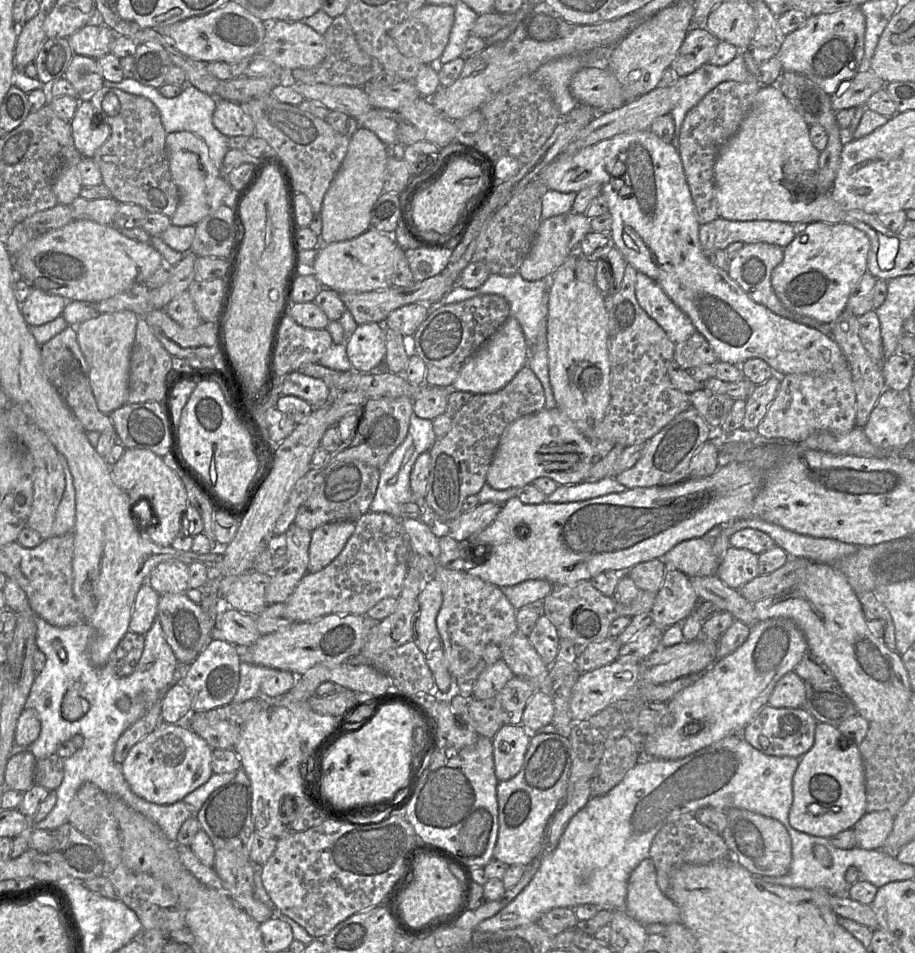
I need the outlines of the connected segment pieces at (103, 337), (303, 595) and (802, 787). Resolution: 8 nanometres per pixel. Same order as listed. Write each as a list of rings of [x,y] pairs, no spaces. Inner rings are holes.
[[[130,310],[100,313],[73,326],[80,349],[89,366],[89,378],[99,410],[111,414],[127,404],[129,393],[130,358],[136,336],[138,315]]]
[[[368,511],[355,522],[355,530],[340,554],[320,571],[308,572],[284,602],[287,615],[295,622],[315,620],[329,614],[366,615],[380,600],[399,596],[412,557],[409,537],[402,528],[401,520],[385,512]]]
[[[818,722],[815,741],[801,758],[793,776],[793,802],[789,823],[798,831],[831,838],[852,829],[866,813],[865,772],[859,747],[846,743],[847,738],[833,725]]]

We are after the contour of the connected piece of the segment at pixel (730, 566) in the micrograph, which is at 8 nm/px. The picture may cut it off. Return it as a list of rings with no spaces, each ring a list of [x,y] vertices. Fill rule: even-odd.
[[[729,547],[719,561],[716,576],[738,590],[758,576],[758,556],[747,549]]]

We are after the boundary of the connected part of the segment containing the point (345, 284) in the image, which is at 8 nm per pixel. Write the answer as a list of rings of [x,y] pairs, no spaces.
[[[370,228],[350,240],[331,244],[320,243],[311,271],[321,287],[334,290],[337,293],[385,289],[392,286],[396,246],[397,243],[392,235],[380,233]]]

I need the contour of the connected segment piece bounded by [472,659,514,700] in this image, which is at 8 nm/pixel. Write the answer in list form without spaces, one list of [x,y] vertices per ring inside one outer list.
[[[501,659],[487,666],[478,676],[473,696],[479,700],[494,697],[514,677],[511,669]]]

